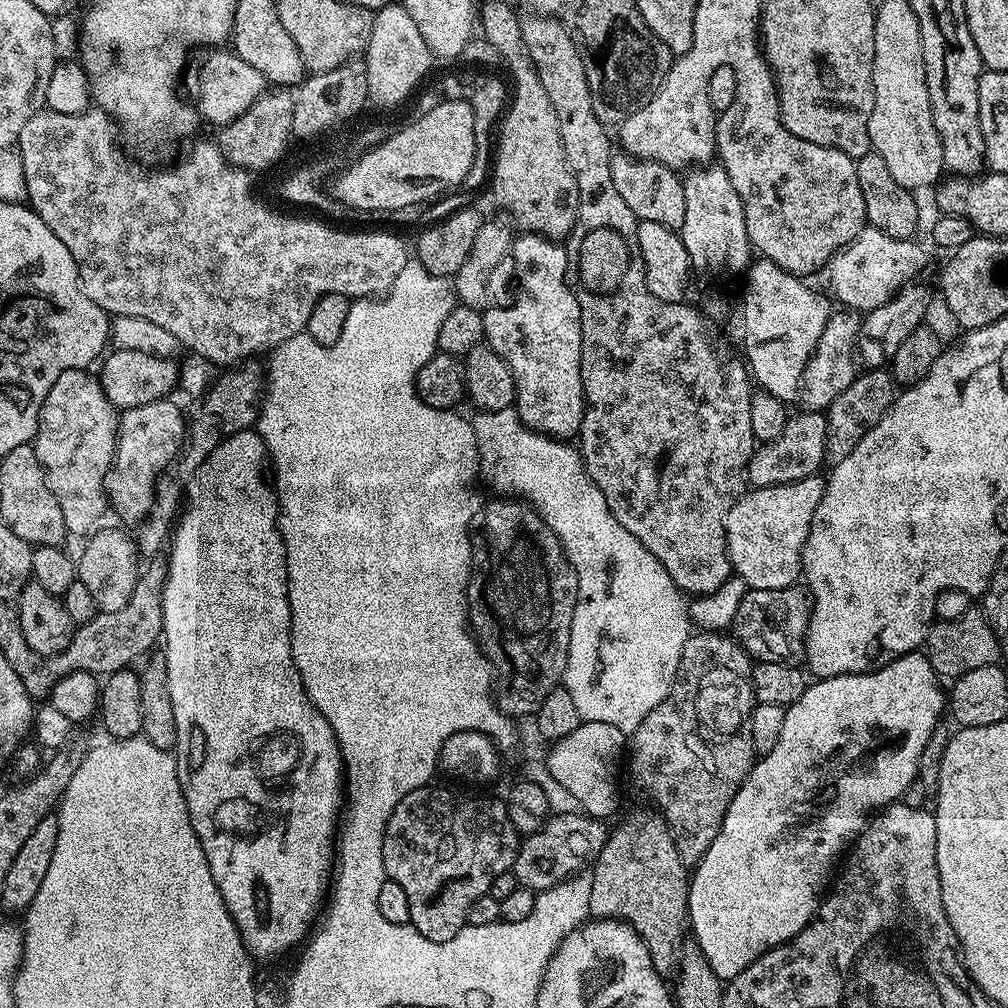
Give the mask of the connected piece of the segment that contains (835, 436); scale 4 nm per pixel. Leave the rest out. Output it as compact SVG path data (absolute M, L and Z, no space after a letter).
M887 367L861 371L856 380L850 382L850 386L846 386L846 390L842 390L842 394L838 394L838 398L834 398L832 405L826 409L825 457L832 464L842 462L842 458L846 458L846 454L862 442L862 434L874 427L886 410L890 410L897 395L898 385Z

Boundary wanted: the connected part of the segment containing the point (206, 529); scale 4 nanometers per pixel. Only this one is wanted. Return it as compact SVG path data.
M255 430L239 432L228 440L223 440L205 458L198 473L200 488L204 491L200 500L204 504L190 505L188 513L186 508L175 525L170 537L170 547L166 552L168 573L162 590L162 651L166 658L170 703L174 706L174 755L178 766L178 782L188 803L188 817L194 826L194 834L198 834L198 842L202 842L202 850L206 854L210 874L214 874L214 882L222 894L222 902L226 902L226 910L230 910L240 937L257 961L276 960L279 956L286 955L291 948L299 949L317 923L318 913L329 891L330 877L334 872L334 845L338 840L338 825L342 820L344 780L344 759L340 757L340 743L336 741L334 730L330 730L330 722L322 718L320 711L313 706L304 692L302 678L294 666L292 611L288 601L288 555L278 527L280 503L276 500L276 489L270 483L269 477L268 480L264 477L264 468L266 472L264 443L259 432Z

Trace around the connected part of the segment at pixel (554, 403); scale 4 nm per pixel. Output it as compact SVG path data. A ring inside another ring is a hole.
M524 232L512 241L511 263L516 263L516 276L520 279L520 293L513 304L505 308L489 307L484 312L484 338L489 348L499 354L510 366L516 379L516 403L514 405L520 420L528 428L543 432L545 436L572 438L579 433L584 417L584 387L580 373L582 354L582 322L580 307L576 301L573 285L569 279L568 249L563 243L538 232Z

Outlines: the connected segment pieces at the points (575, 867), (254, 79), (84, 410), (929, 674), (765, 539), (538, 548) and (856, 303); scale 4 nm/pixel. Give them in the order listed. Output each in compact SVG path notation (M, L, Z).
M583 811L574 814L555 813L533 836L523 837L516 849L514 871L516 883L521 888L531 888L539 894L555 884L563 884L564 880L576 876L587 869L594 858L602 850L608 840L609 829L603 828L599 819L593 818Z
M208 50L204 57L197 62L196 68L189 67L186 75L183 77L183 87L188 87L188 92L192 96L196 96L196 108L215 126L223 126L234 122L234 118L242 115L257 98L261 92L265 91L266 81L262 74L258 74L258 70L254 70L254 66L242 62L242 58L238 58L235 52L231 50Z
M75 368L61 372L58 382L46 394L36 423L34 447L38 462L48 476L48 485L62 506L66 530L73 537L87 537L101 527L104 511L109 511L104 479L116 453L118 412L106 398L99 379L91 371Z
M917 650L907 652L905 656L898 657L876 672L858 672L854 676L826 676L817 679L809 683L802 698L798 698L784 709L782 734L778 737L778 743L775 744L774 750L770 750L770 754L759 757L753 763L748 777L744 779L726 810L726 818L718 830L718 838L710 842L710 850L706 850L706 854L699 864L695 865L690 876L688 886L690 936L700 947L700 953L704 955L706 962L710 962L710 970L714 970L720 981L727 982L742 974L742 970L750 967L763 952L794 939L811 922L816 911L820 909L822 897L829 887L828 875L831 874L840 851L844 847L845 851L864 831L873 814L887 808L889 804L897 803L903 797L906 786L910 786L910 782L917 779L918 758L922 758L922 750L925 749L926 742L930 742L930 734L934 734L936 725L941 723L943 716L940 715L943 712L945 715L946 712L946 692L945 689L944 692L940 689L940 684L941 677L937 676L930 666L927 655Z
M817 474L793 484L753 487L728 511L724 521L728 557L733 573L741 576L748 588L782 590L793 587L801 579L806 538L812 529L818 502L822 502L825 483L825 477Z
M520 498L492 499L496 500L490 501L489 504L487 501L481 507L478 517L478 524L488 529L481 536L477 535L474 540L474 567L472 569L472 580L468 583L468 622L480 648L488 657L488 663L494 669L496 705L510 717L528 716L528 718L532 718L535 717L536 711L542 706L546 694L550 694L550 690L557 688L564 679L564 671L568 661L568 647L570 646L570 626L572 625L576 599L578 598L578 578L574 574L574 566L570 566L570 562L564 553L564 547L561 546L554 530L550 530L550 526L546 526L544 519L536 513L531 504Z
M865 227L851 244L845 245L828 259L822 276L828 279L827 291L841 300L843 307L867 314L886 302L904 284L915 281L924 268L924 248L915 239L899 240L877 228Z

